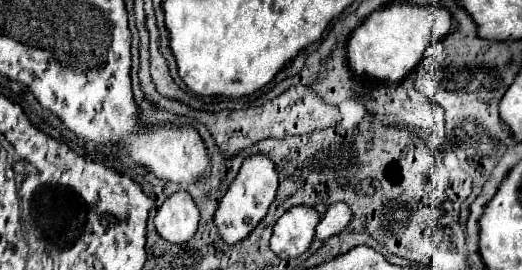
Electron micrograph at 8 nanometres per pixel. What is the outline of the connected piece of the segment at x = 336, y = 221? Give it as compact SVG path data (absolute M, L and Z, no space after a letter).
M346 203L330 205L326 213L320 217L320 223L316 227L316 239L326 241L332 235L338 235L350 221L352 221L352 211L350 207L346 207Z

